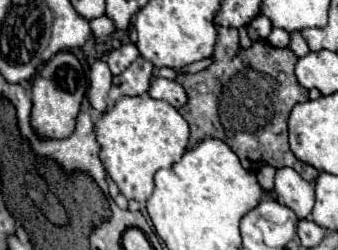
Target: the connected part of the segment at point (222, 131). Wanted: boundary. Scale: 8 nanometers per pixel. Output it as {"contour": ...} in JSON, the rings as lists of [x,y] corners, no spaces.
{"contour":[[[219,26],[219,38],[213,52],[213,64],[197,74],[183,74],[177,78],[181,86],[187,90],[189,102],[179,110],[179,114],[189,122],[191,136],[189,136],[189,150],[195,148],[205,138],[219,138],[223,140],[241,160],[243,168],[249,172],[257,172],[263,164],[271,164],[275,168],[295,168],[307,182],[315,182],[315,176],[319,176],[319,170],[313,166],[301,162],[295,158],[295,154],[289,150],[287,142],[287,118],[295,104],[307,102],[309,92],[307,88],[299,86],[295,78],[295,60],[297,56],[289,48],[275,48],[269,42],[253,42],[253,46],[242,49],[239,44],[239,33],[235,28],[223,28]]]}

